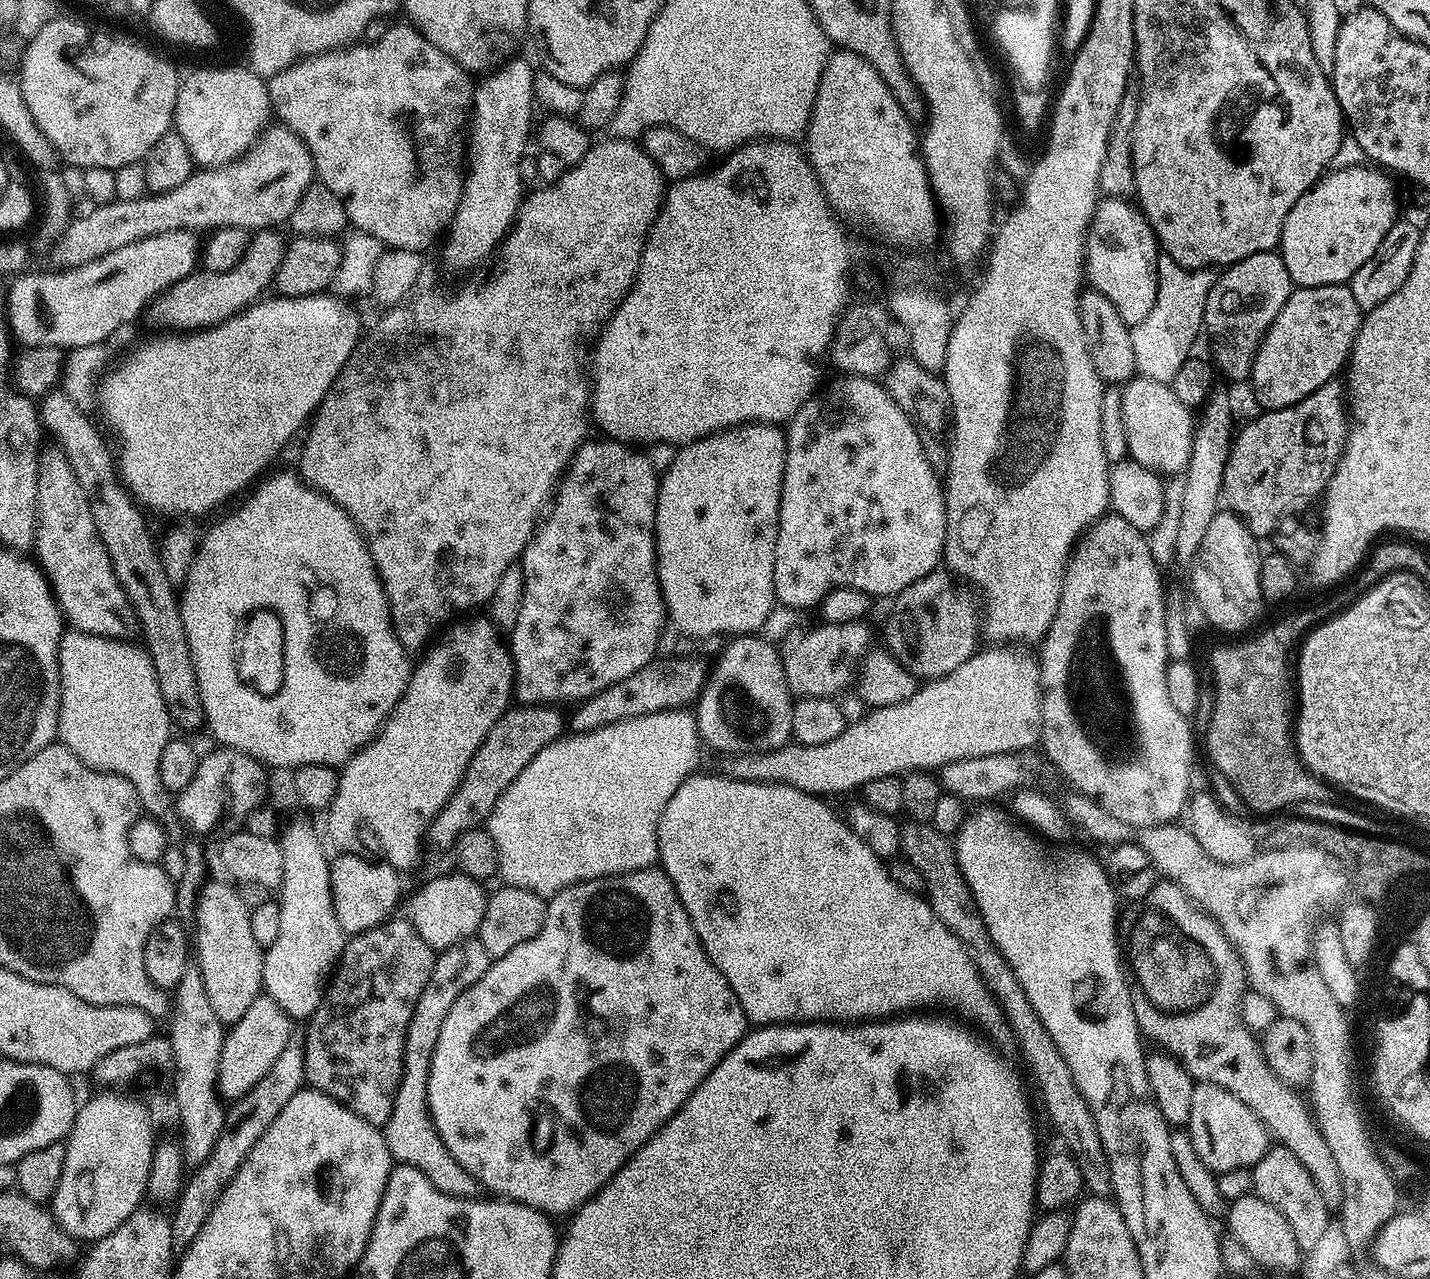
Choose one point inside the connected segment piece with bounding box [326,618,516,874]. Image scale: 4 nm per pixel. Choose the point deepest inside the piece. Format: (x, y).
(393, 787)

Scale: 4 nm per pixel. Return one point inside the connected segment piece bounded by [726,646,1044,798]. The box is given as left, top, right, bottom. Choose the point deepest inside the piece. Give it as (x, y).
(992, 704)

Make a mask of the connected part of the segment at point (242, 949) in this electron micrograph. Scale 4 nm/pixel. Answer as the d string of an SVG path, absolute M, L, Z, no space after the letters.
M220 880L213 884L205 883L196 901L194 960L202 982L206 982L206 994L210 997L210 1006L214 1006L214 1014L218 1014L223 1024L231 1026L238 1022L238 1018L242 1018L242 1014L246 1014L250 1002L261 995L265 949L258 946L258 941L250 931L252 914L239 891L231 883Z

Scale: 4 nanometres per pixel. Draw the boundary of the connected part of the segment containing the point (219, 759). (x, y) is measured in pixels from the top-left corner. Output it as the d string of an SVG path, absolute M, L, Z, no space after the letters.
M223 746L213 747L213 752L204 752L198 762L198 770L190 782L174 800L174 812L180 815L180 820L196 836L216 836L235 832L243 825L244 820L256 808L265 803L264 795L268 792L269 769L260 761L250 758L233 748Z

